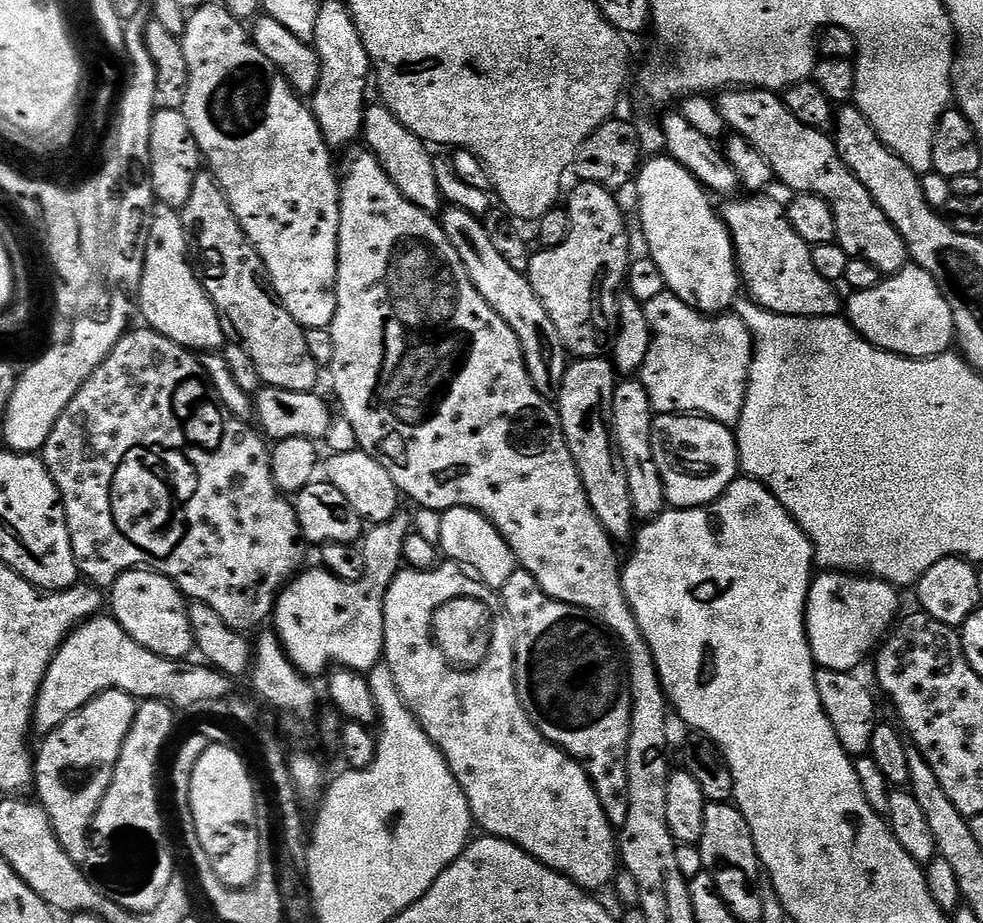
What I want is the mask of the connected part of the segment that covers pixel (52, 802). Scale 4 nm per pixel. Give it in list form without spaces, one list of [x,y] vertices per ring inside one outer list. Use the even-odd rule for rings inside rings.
[[[116,688],[104,692],[93,698],[85,708],[80,708],[72,716],[68,716],[66,722],[62,722],[62,726],[58,726],[53,732],[47,733],[43,737],[44,745],[41,746],[40,752],[38,748],[35,753],[35,795],[40,795],[37,796],[38,802],[50,818],[52,829],[62,846],[62,850],[66,850],[66,854],[70,854],[70,858],[74,861],[87,861],[92,819],[96,817],[98,806],[110,786],[112,773],[109,770],[116,767],[118,758],[122,754],[122,746],[130,734],[130,726],[136,717],[137,707],[138,701],[135,696],[119,692]]]

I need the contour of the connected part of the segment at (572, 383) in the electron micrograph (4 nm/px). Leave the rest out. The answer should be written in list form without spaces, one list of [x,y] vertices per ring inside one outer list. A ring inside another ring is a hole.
[[[585,356],[569,363],[558,397],[560,425],[570,454],[578,466],[586,498],[598,522],[602,522],[613,541],[631,541],[634,536],[634,513],[630,502],[630,486],[626,482],[626,470],[612,433],[612,399],[618,373],[611,359],[604,357],[603,360],[602,356]]]

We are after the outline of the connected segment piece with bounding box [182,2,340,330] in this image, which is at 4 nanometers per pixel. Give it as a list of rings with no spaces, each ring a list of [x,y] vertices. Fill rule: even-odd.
[[[205,2],[184,21],[184,35],[182,37],[186,66],[188,67],[188,89],[182,109],[186,122],[200,148],[200,155],[210,167],[211,175],[224,191],[228,205],[234,210],[234,218],[242,226],[246,238],[252,244],[252,249],[258,253],[264,263],[264,271],[270,281],[270,287],[281,306],[299,322],[301,328],[328,328],[336,313],[336,267],[338,266],[338,234],[340,233],[340,180],[338,172],[332,169],[333,153],[324,141],[316,117],[312,115],[311,107],[297,93],[292,91],[287,79],[281,76],[272,63],[258,50],[252,42],[249,29],[235,16],[229,14],[223,3]]]

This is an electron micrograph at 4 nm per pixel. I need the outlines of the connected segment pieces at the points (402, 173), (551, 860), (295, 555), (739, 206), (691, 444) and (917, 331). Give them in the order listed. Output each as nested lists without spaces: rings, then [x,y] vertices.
[[[377,106],[369,107],[364,114],[364,131],[362,140],[367,151],[375,156],[376,161],[386,170],[390,182],[398,186],[402,198],[418,210],[439,213],[442,208],[442,197],[438,190],[438,174],[436,173],[436,160],[432,156],[433,149],[418,134],[414,134],[403,124],[389,108]]]
[[[440,562],[426,569],[405,567],[396,573],[390,582],[388,593],[384,596],[384,655],[383,663],[394,674],[394,682],[398,686],[400,696],[404,699],[412,715],[422,726],[424,733],[438,746],[438,750],[446,758],[458,786],[468,799],[473,821],[484,827],[483,831],[489,836],[497,836],[517,844],[526,854],[530,854],[538,862],[542,862],[550,870],[573,880],[581,890],[596,890],[613,883],[618,871],[618,836],[612,823],[606,818],[602,806],[598,802],[598,794],[577,760],[567,756],[562,749],[551,744],[542,733],[532,724],[532,719],[526,714],[522,702],[516,693],[516,634],[512,630],[512,621],[504,608],[504,601],[493,589],[487,588],[479,578],[469,574],[458,564]]]
[[[147,326],[139,327],[133,332],[132,329],[125,331],[123,338],[114,346],[114,350],[110,350],[106,359],[92,371],[90,378],[86,378],[78,394],[74,394],[70,406],[66,406],[58,422],[54,422],[54,430],[50,430],[50,438],[46,438],[42,449],[44,465],[50,478],[54,478],[60,502],[67,516],[67,528],[76,556],[76,567],[94,583],[105,587],[115,584],[117,578],[124,572],[147,568],[162,573],[176,582],[177,588],[185,597],[210,606],[237,632],[247,633],[248,628],[259,629],[261,627],[259,624],[267,616],[269,619],[273,615],[276,600],[282,589],[303,569],[300,567],[304,564],[306,541],[296,517],[293,501],[276,489],[272,477],[269,445],[261,439],[255,427],[237,418],[220,401],[216,389],[208,385],[209,378],[203,363],[189,349],[166,338],[161,332]]]
[[[748,194],[743,198],[729,199],[722,208],[722,219],[732,236],[736,267],[752,303],[778,316],[837,315],[842,308],[842,296],[840,300],[832,289],[833,281],[814,270],[812,249],[790,226],[785,205],[771,200],[768,194]]]
[[[660,414],[652,422],[652,449],[654,462],[658,462],[658,470],[662,474],[664,494],[667,503],[673,509],[702,508],[713,504],[728,489],[732,481],[737,479],[740,468],[740,455],[736,449],[735,431],[727,424],[719,424],[706,416],[695,414]]]
[[[909,262],[902,270],[894,275],[881,279],[878,286],[870,290],[852,292],[846,300],[846,319],[856,333],[864,340],[870,341],[874,347],[886,349],[888,352],[898,353],[912,359],[928,359],[932,356],[943,355],[951,349],[955,339],[953,311],[946,302],[941,288],[934,280],[934,276],[922,270],[921,267]]]

